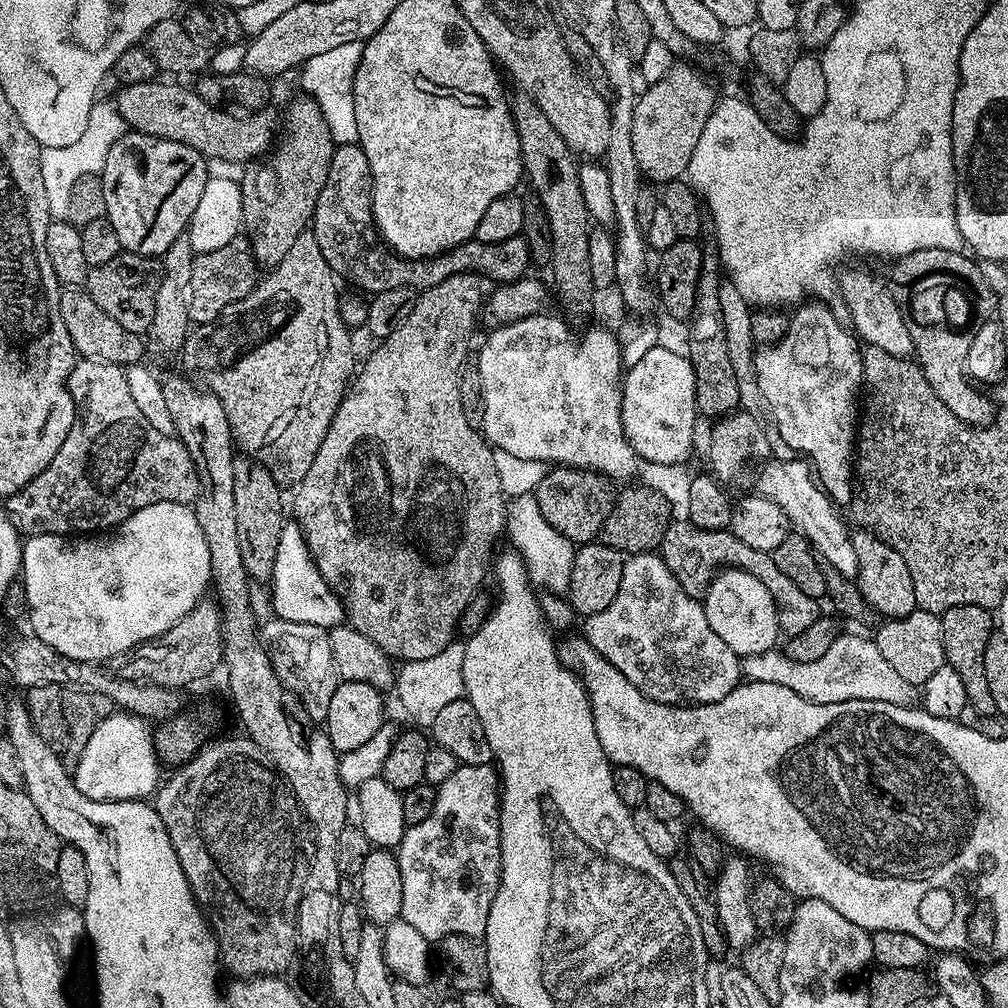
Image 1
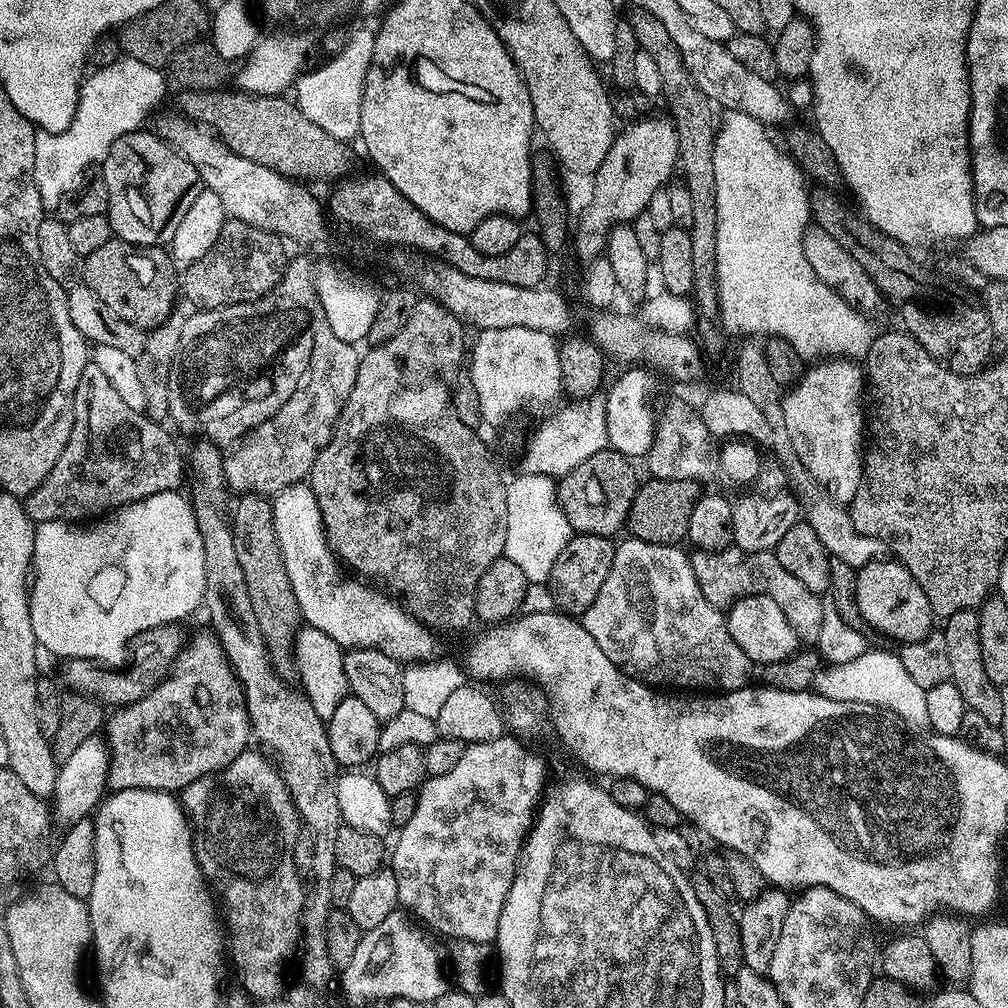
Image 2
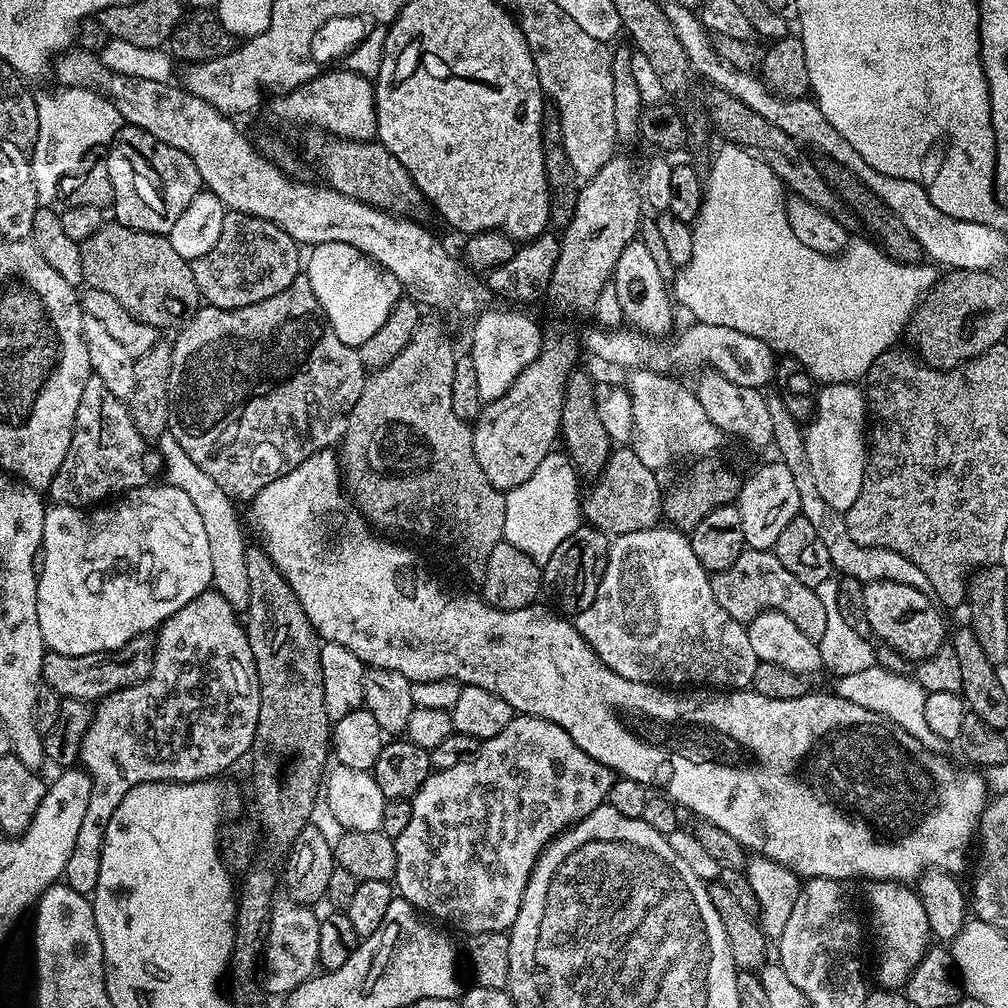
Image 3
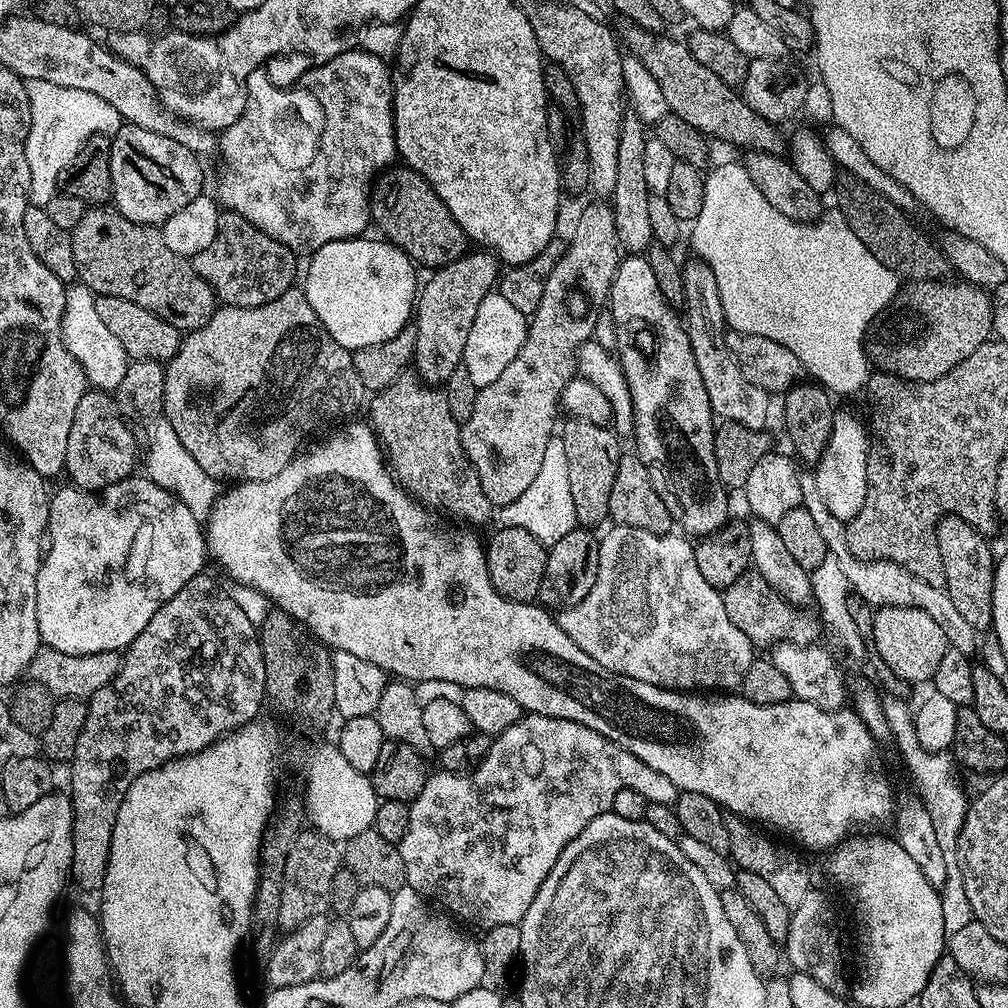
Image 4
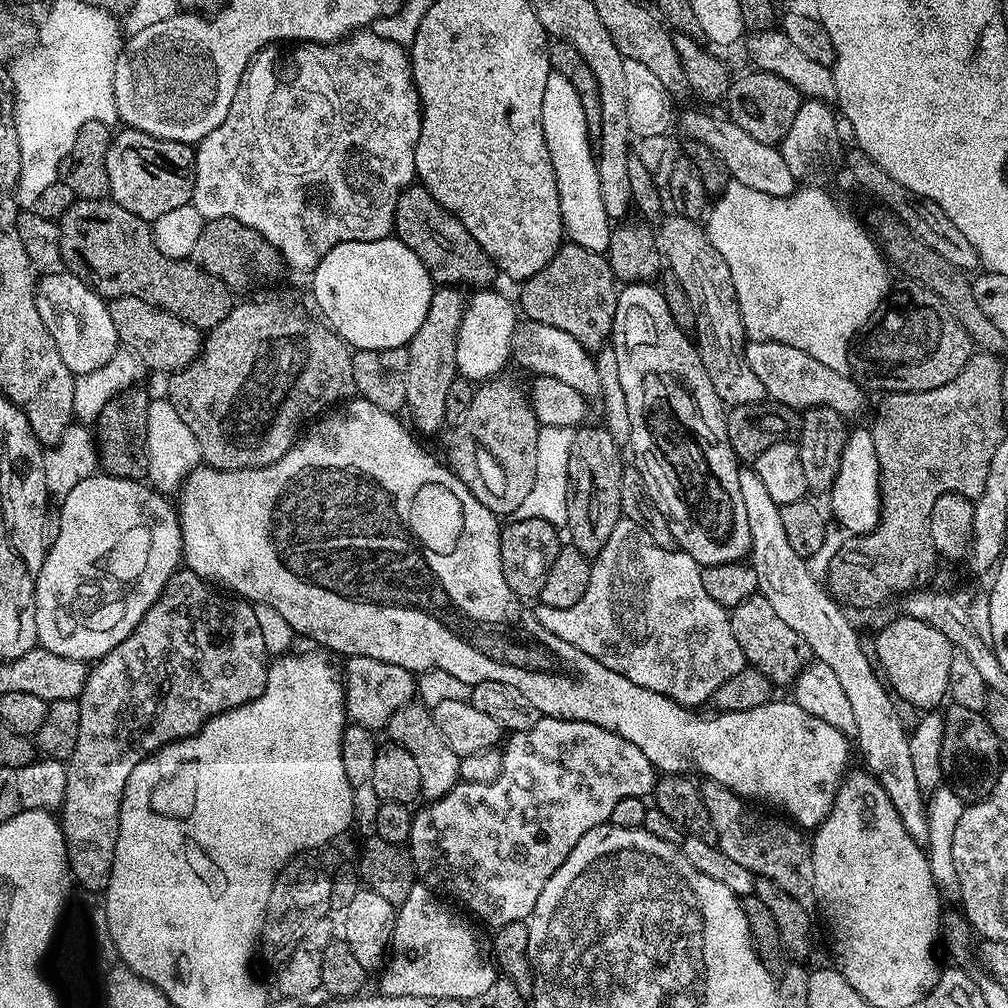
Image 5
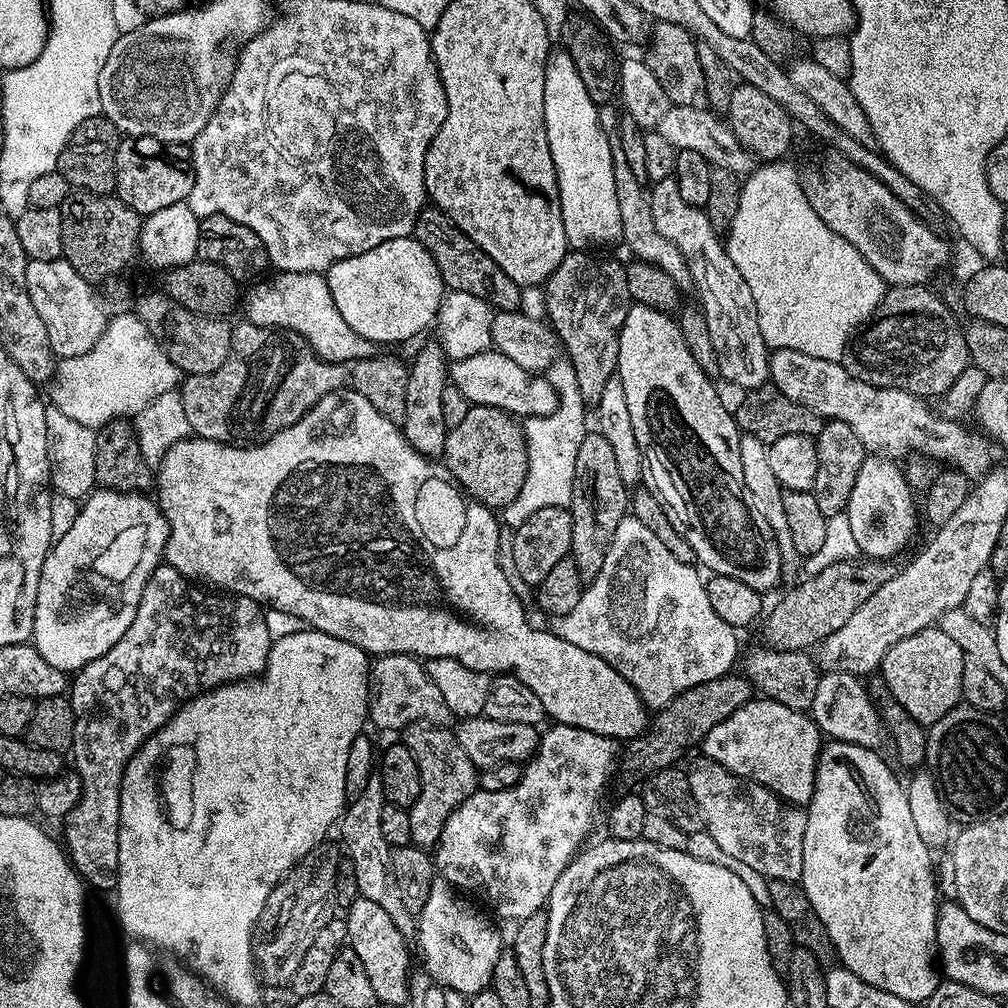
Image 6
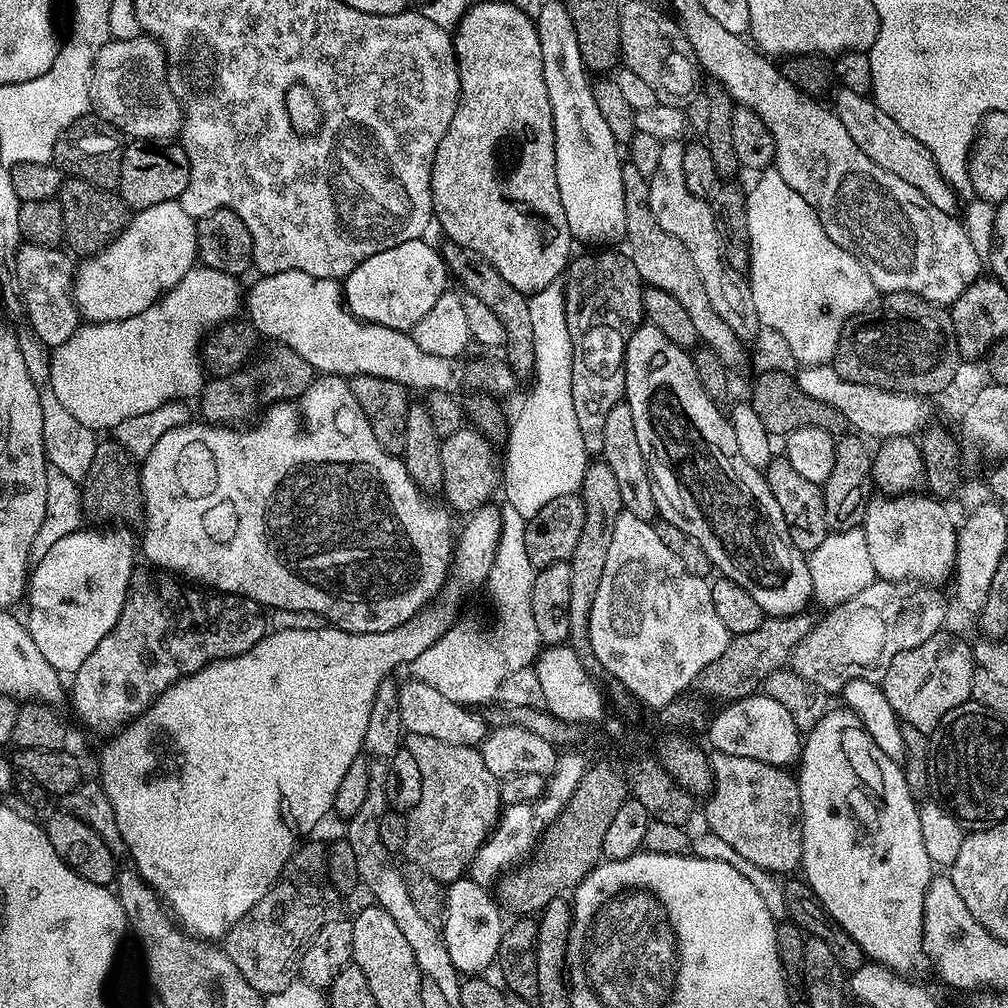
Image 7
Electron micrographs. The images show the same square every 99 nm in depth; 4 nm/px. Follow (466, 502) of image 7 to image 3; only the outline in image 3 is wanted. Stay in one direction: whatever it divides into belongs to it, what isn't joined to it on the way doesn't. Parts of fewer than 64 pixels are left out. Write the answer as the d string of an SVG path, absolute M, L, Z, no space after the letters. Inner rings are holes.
M623 154L612 157L594 178L590 178L579 189L577 206L574 208L573 218L562 230L559 237L560 253L556 265L552 268L548 278L547 295L564 312L591 313L594 302L598 302L598 294L602 294L602 286L612 279L614 266L618 266L618 254L626 250L631 240L637 239L642 219L642 201L638 187L638 172L632 169L632 164ZM552 336L543 341L540 353L514 378L510 390L497 400L489 400L480 409L480 416L471 425L472 445L482 466L482 474L490 478L495 488L507 490L522 486L542 460L554 450L562 418L564 387L569 374L577 367L581 349L568 336Z

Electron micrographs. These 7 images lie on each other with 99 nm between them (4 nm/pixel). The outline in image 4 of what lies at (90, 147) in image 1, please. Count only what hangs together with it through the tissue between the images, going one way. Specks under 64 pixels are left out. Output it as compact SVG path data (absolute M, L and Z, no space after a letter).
M45 80L27 81L30 98L30 130L26 138L26 162L30 166L29 201L36 206L47 206L62 184L64 171L74 162L78 150L86 146L92 136L113 137L122 123L118 110L98 94L54 86Z

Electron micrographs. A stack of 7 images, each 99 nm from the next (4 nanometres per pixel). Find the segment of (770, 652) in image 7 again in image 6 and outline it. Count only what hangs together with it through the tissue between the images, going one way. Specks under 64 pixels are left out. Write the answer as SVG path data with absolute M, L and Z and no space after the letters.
M871 558L835 561L833 565L826 566L826 570L822 570L817 576L809 576L802 579L803 581L797 588L790 589L773 606L772 613L770 613L770 608L767 615L763 617L763 643L769 648L777 648L780 652L798 652L811 649L811 644L813 646L819 645L827 636L834 634L834 630L841 628L850 618L850 614L854 614L854 610L858 610L858 606L862 602L866 602L866 598L870 598L870 594L874 594L874 590L878 590L878 586L886 586L886 582L890 582L890 578L894 578L898 568L897 565L892 564L895 563Z

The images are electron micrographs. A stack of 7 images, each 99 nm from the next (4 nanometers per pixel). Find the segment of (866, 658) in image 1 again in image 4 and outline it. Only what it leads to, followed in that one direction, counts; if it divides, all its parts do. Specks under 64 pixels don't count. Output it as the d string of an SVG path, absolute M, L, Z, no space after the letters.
M885 699L883 701L884 713L891 739L896 739L912 776L916 779L915 791L923 800L926 810L930 814L930 822L934 826L934 835L938 838L938 846L942 846L942 858L946 860L946 882L939 889L942 902L942 926L945 933L951 934L962 930L974 923L970 898L966 898L966 890L962 886L962 870L958 866L956 857L956 843L958 834L962 830L962 822L968 813L969 797L964 797L964 784L960 781L961 769L956 763L951 751L927 752L918 742L918 732L914 712L903 699Z

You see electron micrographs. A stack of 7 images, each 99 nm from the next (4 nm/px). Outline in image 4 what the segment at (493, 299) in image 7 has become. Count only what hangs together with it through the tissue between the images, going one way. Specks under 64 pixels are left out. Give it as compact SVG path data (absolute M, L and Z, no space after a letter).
M393 166L385 169L372 185L371 223L380 227L379 235L401 248L417 265L435 270L462 258L470 241L462 226L446 210L438 194L413 168Z

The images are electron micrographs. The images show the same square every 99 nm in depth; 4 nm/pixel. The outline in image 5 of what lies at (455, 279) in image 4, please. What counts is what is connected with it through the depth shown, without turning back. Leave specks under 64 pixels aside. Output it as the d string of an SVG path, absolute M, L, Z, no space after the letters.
M440 286L430 298L430 310L426 310L426 319L418 326L418 334L406 345L410 366L406 366L406 412L420 428L436 432L445 427L446 394L450 391L450 382L458 378L456 371L456 343L458 326L462 326L462 314L466 296L459 287Z

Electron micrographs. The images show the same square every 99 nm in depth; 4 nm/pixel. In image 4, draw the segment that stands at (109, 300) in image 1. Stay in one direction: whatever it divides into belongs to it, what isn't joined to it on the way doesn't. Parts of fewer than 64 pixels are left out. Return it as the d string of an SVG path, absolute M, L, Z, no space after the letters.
M92 206L82 214L82 222L71 228L70 235L79 283L97 296L126 298L170 322L181 334L206 326L216 313L216 291L194 270L189 257L174 254L166 246L159 227L134 222L112 206Z

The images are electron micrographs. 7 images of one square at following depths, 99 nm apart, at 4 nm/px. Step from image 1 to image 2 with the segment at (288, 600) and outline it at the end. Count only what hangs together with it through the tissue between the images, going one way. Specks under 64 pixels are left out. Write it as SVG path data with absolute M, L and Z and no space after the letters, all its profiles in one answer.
M311 483L292 484L275 493L272 509L278 542L286 562L286 574L290 574L290 586L294 586L300 615L307 627L322 630L345 650L382 650L382 654L399 660L404 666L437 659L439 652L436 651L440 644L433 629L410 615L403 603L397 602L391 595L383 596L379 587L340 573L342 564L328 545L328 535L324 533L322 514Z

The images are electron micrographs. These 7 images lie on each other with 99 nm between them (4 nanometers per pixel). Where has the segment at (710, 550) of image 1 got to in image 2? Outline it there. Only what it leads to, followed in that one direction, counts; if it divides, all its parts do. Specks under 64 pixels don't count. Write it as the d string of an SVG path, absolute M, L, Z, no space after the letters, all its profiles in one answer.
M729 546L720 552L693 551L690 559L694 578L698 578L702 594L706 594L714 607L727 609L744 596L774 598L774 602L782 606L782 614L786 614L786 622L790 622L797 641L804 643L805 640L808 646L817 643L822 631L824 600L817 593L806 590L806 586L802 586L794 574L787 572L782 562L778 562L775 551L743 552L740 548Z

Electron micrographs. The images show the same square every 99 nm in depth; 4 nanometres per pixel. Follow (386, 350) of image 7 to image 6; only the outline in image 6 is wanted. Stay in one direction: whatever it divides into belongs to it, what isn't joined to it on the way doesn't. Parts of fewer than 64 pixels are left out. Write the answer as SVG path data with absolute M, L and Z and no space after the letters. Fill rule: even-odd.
M281 272L269 280L260 278L251 285L248 293L242 296L243 319L254 326L263 328L286 328L297 332L302 339L323 359L335 364L351 365L358 360L365 360L377 355L377 345L362 338L338 314L334 298L328 289L328 281L318 272ZM495 350L451 361L448 378L451 384L458 386L458 390L462 390L469 405L494 406L517 418L554 414L557 406L557 394L554 386L550 386L547 375L530 374L513 359Z

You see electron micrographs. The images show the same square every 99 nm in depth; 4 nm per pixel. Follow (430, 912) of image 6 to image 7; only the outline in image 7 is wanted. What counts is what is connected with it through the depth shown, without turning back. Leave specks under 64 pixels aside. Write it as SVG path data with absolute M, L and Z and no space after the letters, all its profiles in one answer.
M471 878L451 881L444 892L444 911L442 913L442 935L444 945L450 954L450 962L454 962L456 971L461 974L480 974L483 968L493 967L500 951L500 943L504 937L506 920L503 920L502 909L493 893L487 887L478 884Z

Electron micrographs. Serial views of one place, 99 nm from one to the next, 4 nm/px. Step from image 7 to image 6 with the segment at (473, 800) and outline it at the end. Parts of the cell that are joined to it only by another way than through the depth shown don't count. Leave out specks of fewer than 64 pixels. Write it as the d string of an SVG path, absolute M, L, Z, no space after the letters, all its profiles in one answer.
M409 724L403 729L402 742L414 754L418 762L420 793L408 809L412 844L425 850L431 849L439 840L444 824L454 809L478 788L478 769L466 758L466 750L456 740L455 731L435 724Z

